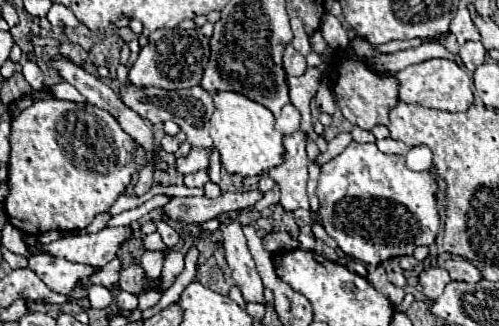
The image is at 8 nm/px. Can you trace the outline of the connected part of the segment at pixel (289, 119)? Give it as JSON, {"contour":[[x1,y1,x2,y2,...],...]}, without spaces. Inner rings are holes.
{"contour":[[290,104,290,106,284,106,282,108,282,114,276,118,276,128,284,134,284,136,290,136,298,130,300,126,300,114,298,110]]}

